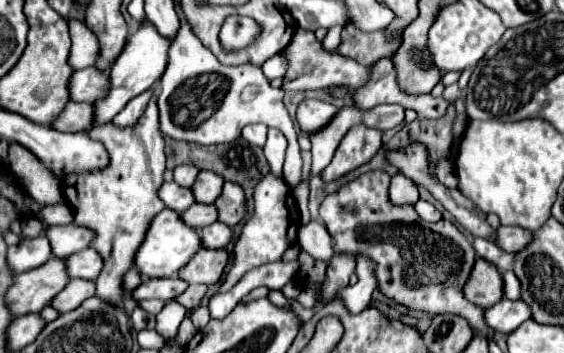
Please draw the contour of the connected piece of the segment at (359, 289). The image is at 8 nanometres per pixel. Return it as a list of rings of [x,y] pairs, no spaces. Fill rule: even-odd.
[[[358,259],[358,283],[340,289],[336,293],[336,299],[340,299],[352,315],[356,315],[370,305],[374,289],[376,289],[374,263],[370,263],[370,259]]]

